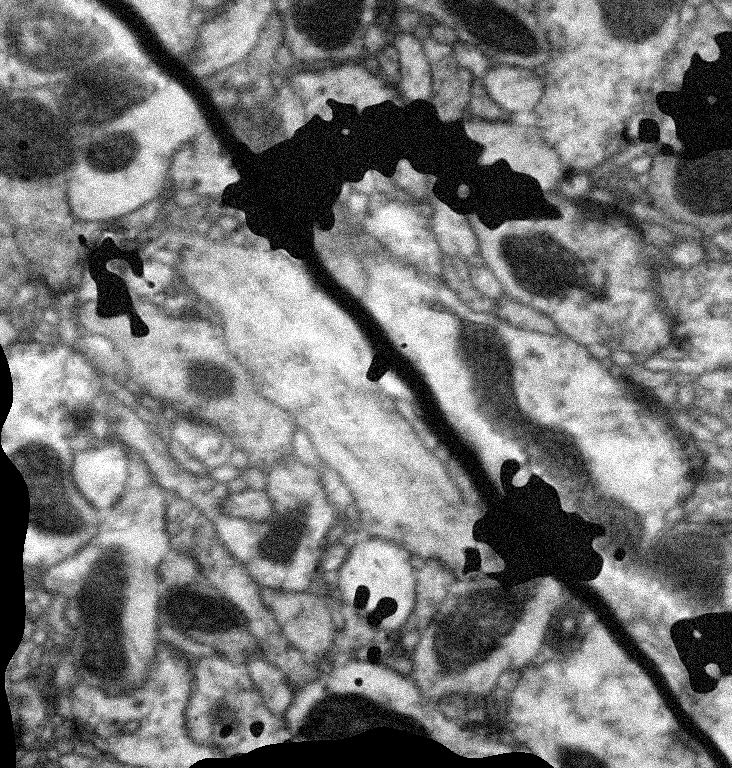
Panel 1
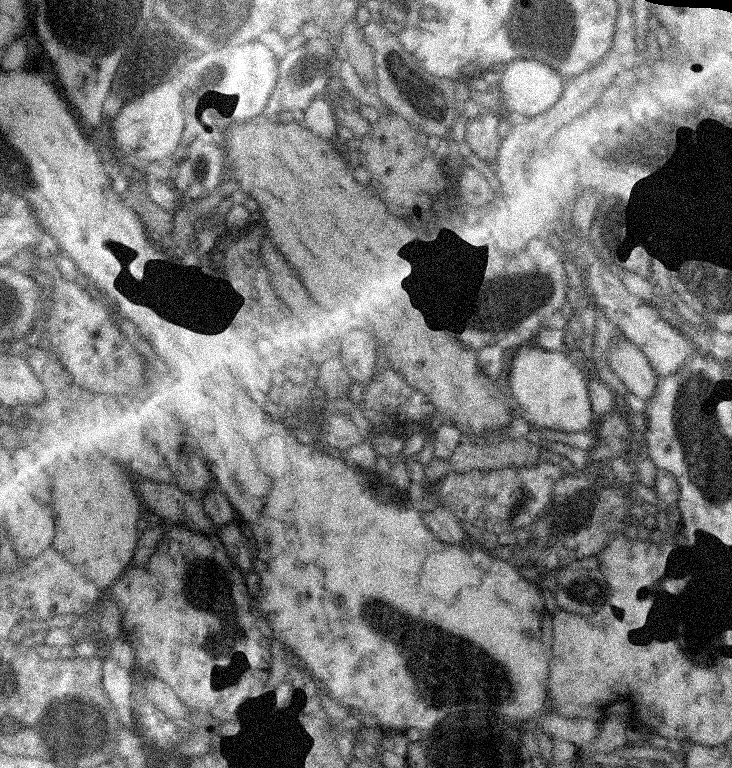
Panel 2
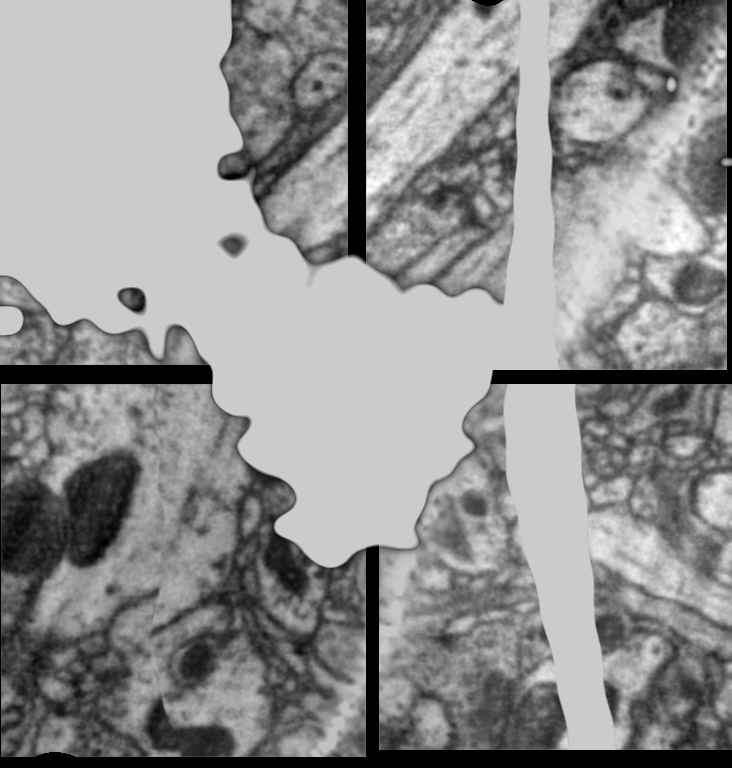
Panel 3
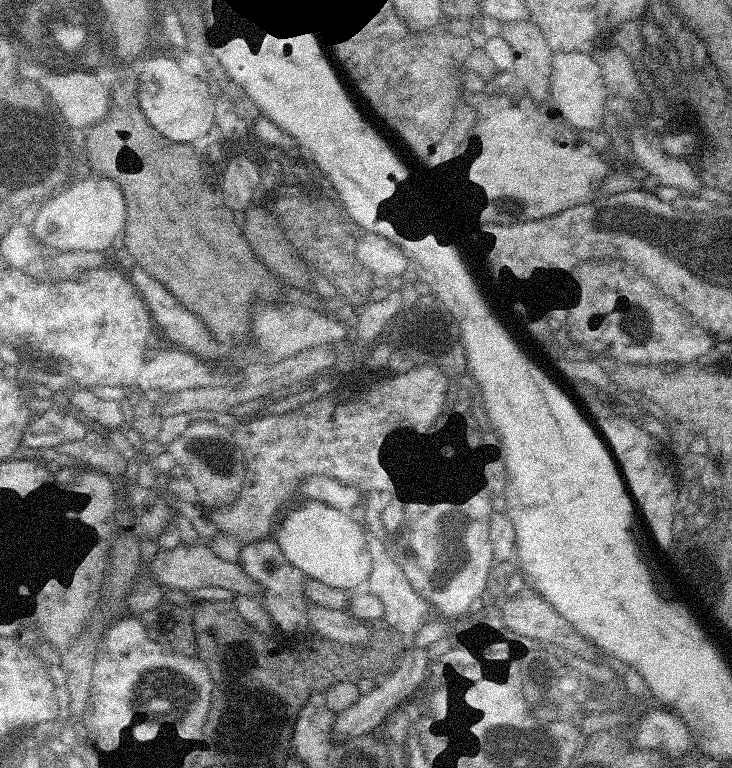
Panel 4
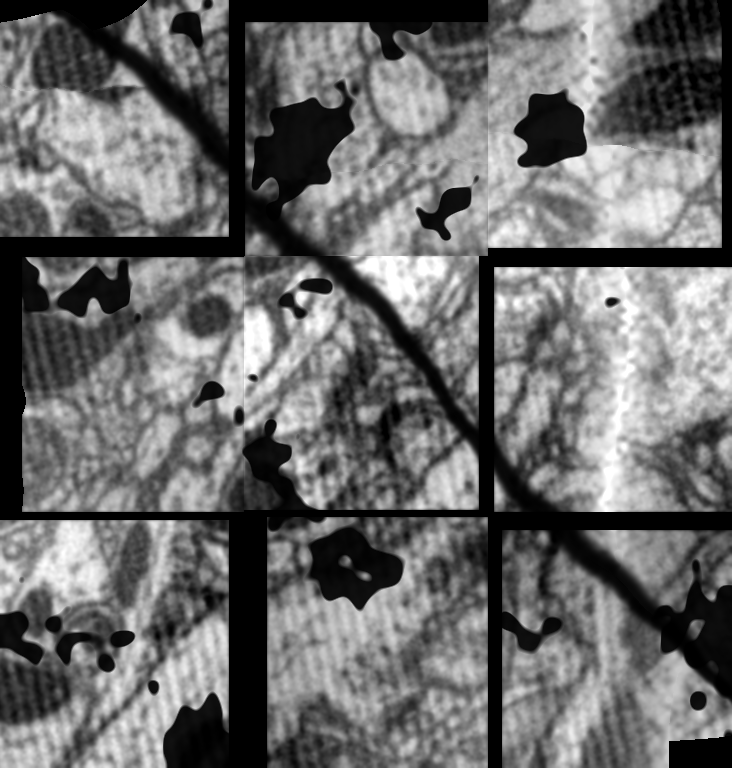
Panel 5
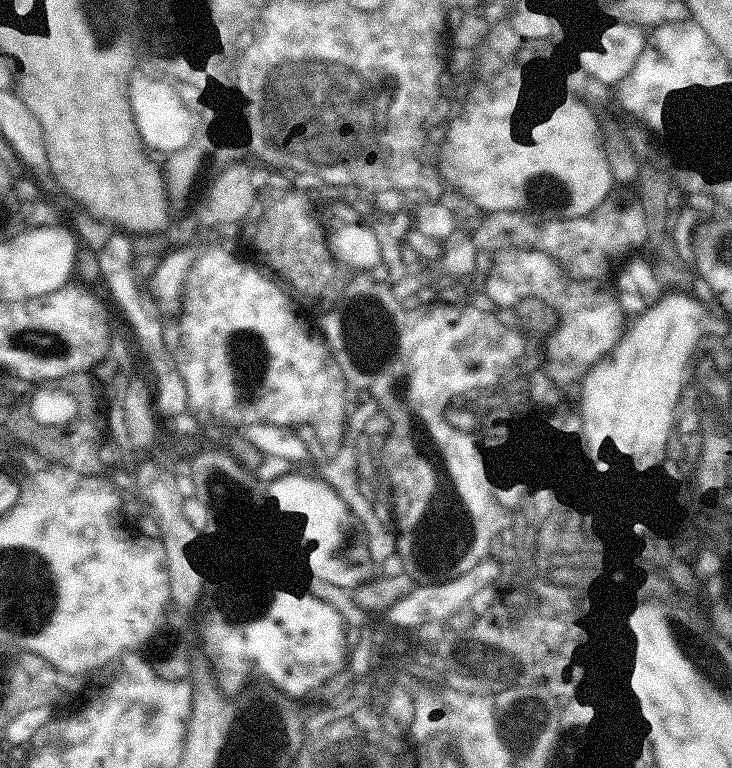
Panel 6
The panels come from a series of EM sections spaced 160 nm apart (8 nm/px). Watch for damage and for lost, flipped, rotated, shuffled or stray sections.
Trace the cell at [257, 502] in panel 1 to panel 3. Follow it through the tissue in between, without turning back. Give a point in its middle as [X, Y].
[635, 551]

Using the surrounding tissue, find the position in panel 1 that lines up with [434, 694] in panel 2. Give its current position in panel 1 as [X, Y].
[639, 528]

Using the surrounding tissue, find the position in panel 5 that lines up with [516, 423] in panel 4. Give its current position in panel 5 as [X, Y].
[398, 536]

